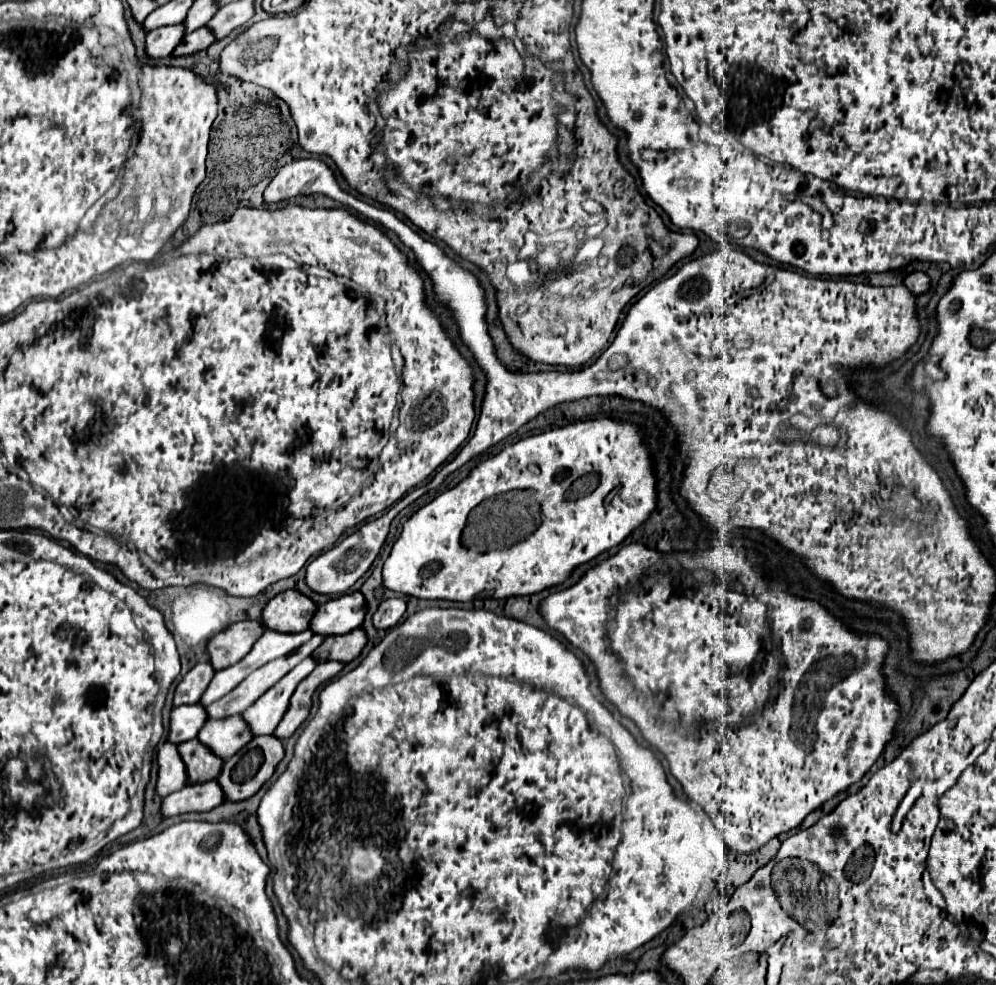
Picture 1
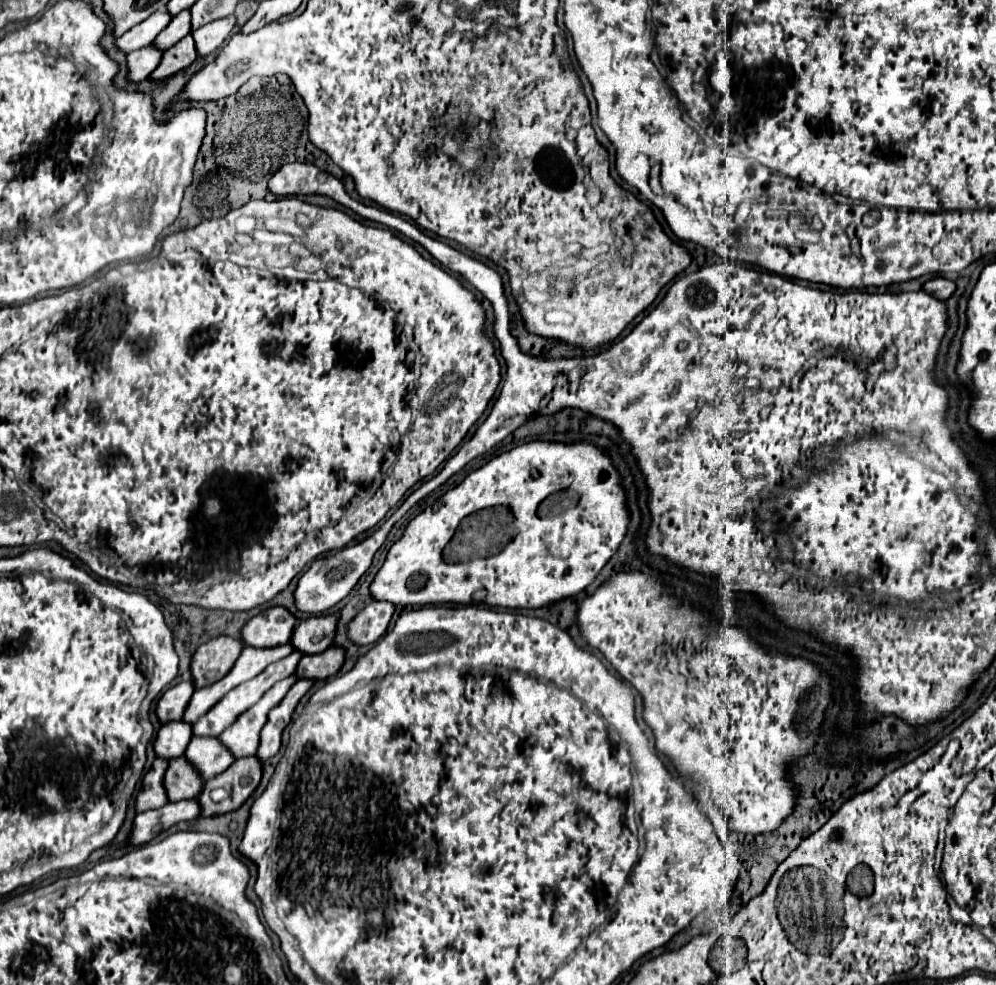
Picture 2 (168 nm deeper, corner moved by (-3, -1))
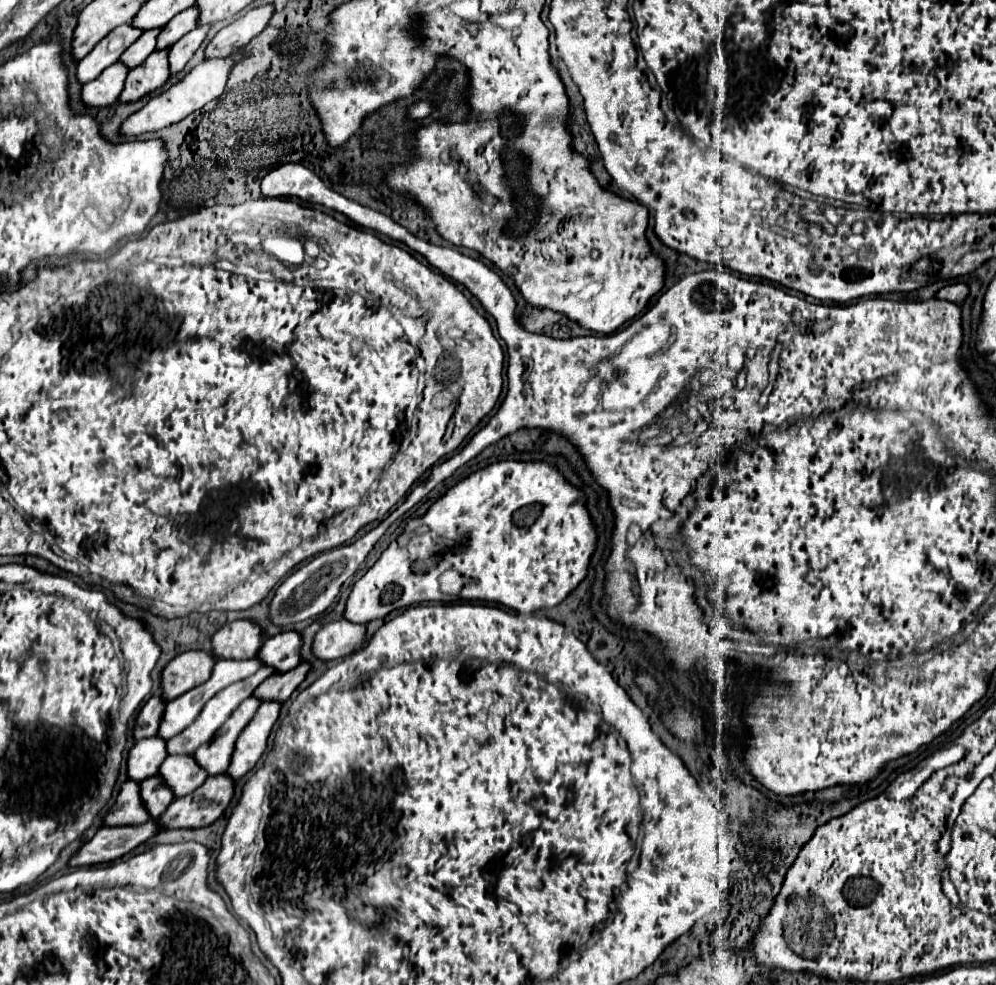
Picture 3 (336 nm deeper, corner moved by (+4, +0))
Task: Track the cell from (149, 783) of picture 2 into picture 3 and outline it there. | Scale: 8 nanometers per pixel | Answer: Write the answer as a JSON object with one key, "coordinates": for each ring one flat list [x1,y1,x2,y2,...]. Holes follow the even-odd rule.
{"coordinates":[[125,781,115,805,105,815,105,825,139,825,149,819,145,805,141,805,141,783]]}

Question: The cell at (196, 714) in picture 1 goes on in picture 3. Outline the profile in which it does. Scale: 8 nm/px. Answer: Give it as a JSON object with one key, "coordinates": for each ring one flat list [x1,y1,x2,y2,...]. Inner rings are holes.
{"coordinates":[[149,737,135,743,135,747,129,751,129,777,135,781,143,781,145,777,151,777,159,771,161,761,165,761,165,743,161,737]]}

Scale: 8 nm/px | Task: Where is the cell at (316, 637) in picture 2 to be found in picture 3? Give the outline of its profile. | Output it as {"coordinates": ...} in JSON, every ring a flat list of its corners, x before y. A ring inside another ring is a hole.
{"coordinates":[[281,631,275,637,269,637,257,657,265,663,271,665,275,671,289,671,301,663,301,633,297,631]]}

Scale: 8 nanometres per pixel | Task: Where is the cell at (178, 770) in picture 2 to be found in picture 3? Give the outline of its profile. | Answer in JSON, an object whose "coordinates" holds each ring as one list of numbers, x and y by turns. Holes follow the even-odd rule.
{"coordinates":[[153,775,141,783,141,799,149,809,149,815,159,819,175,799,175,793,169,789,169,785,165,785,161,775]]}

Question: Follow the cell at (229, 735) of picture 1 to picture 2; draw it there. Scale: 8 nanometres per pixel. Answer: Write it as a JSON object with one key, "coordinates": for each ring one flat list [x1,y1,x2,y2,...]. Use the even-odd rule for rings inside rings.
{"coordinates":[[192,738,184,758,192,764,204,782,222,774,234,762,228,750,220,746,218,738]]}

